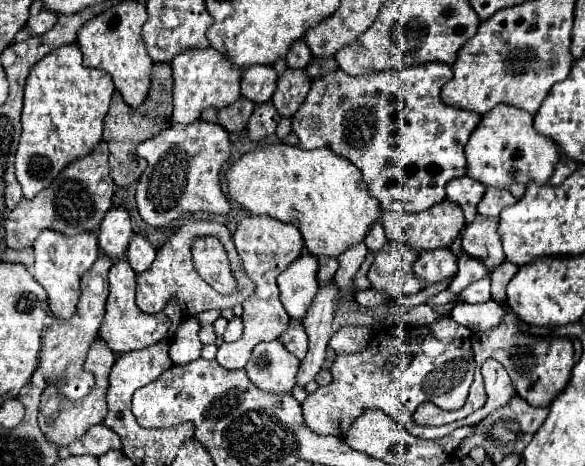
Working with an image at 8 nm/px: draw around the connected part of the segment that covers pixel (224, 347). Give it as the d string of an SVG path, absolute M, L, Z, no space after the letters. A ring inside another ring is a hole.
M248 215L238 223L238 229L234 233L234 245L236 245L244 273L254 283L254 293L252 293L252 297L248 297L242 303L242 307L244 307L244 313L242 313L244 335L234 343L222 343L218 347L216 361L226 369L242 369L246 365L246 359L250 359L254 345L258 345L262 341L278 339L288 329L290 317L278 299L276 277L294 259L298 259L298 255L304 249L304 239L302 239L300 231L290 223L282 223L282 221L270 219L266 215Z

